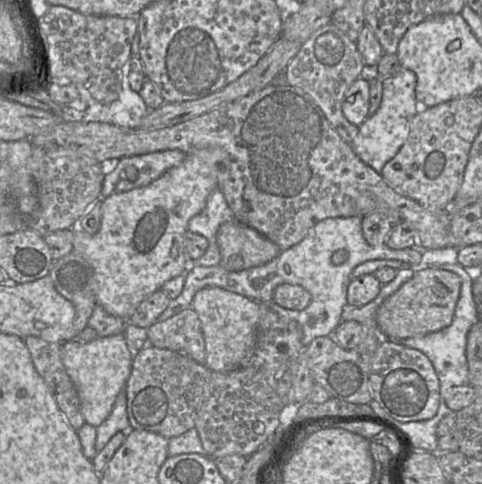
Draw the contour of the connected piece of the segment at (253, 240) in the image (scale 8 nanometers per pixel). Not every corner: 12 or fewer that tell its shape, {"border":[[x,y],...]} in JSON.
{"border":[[236,219],[219,227],[219,264],[261,266],[281,252]]}

